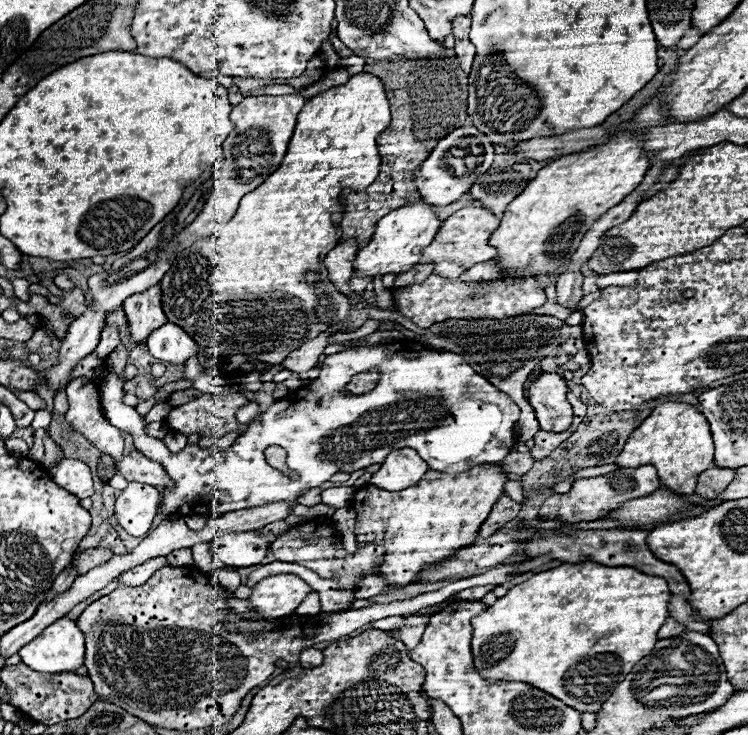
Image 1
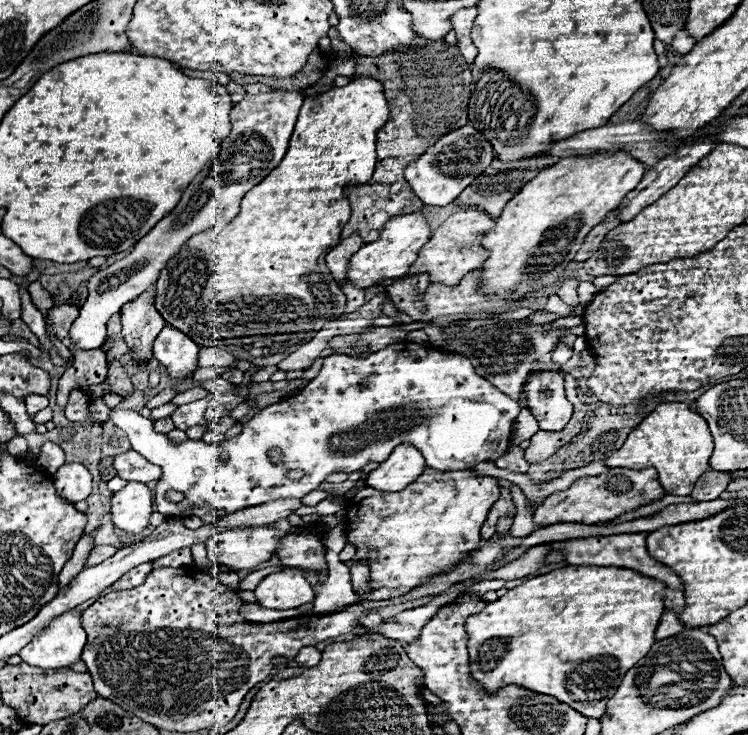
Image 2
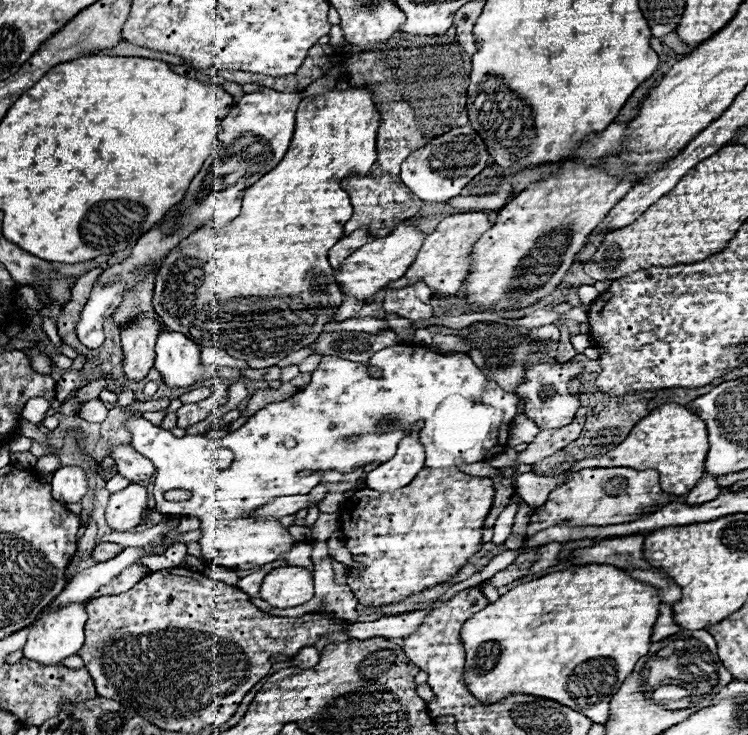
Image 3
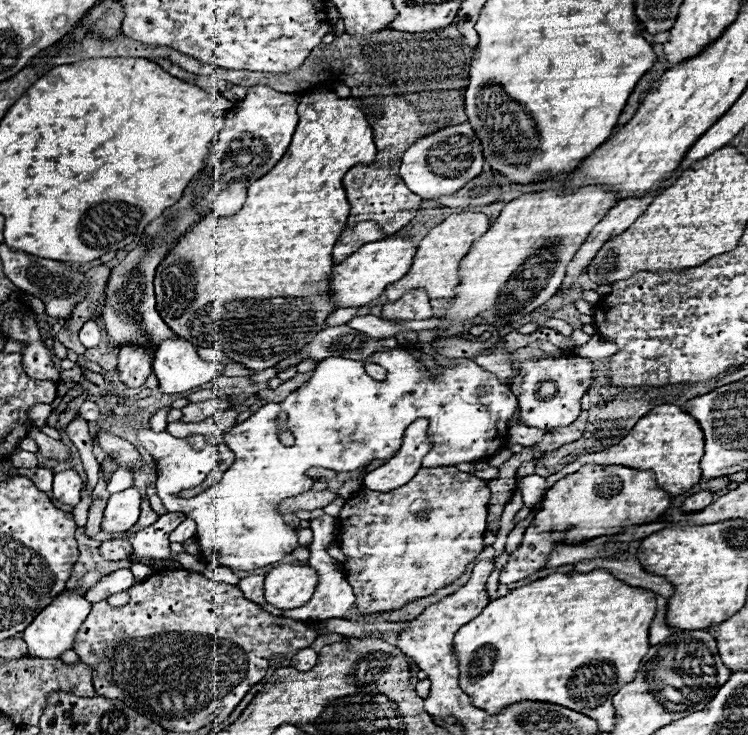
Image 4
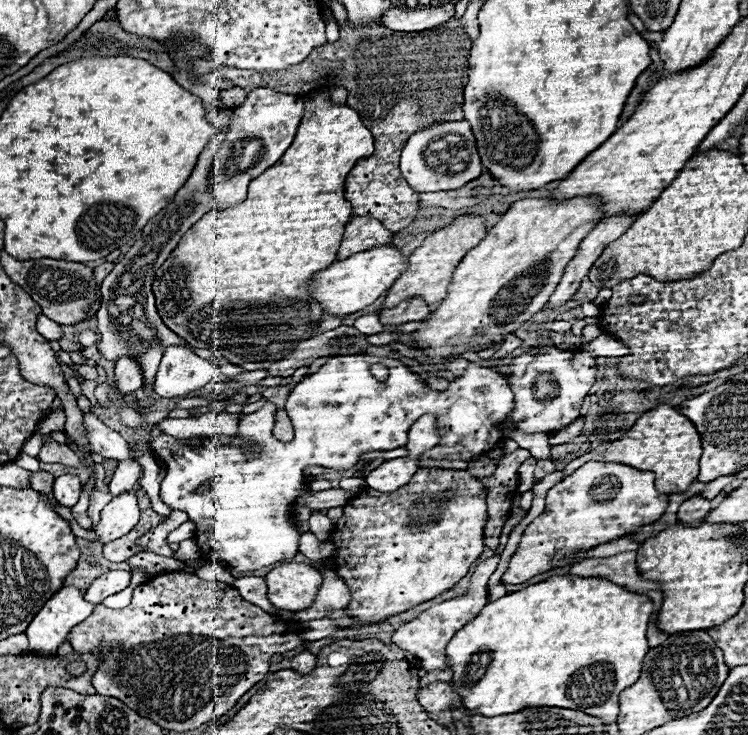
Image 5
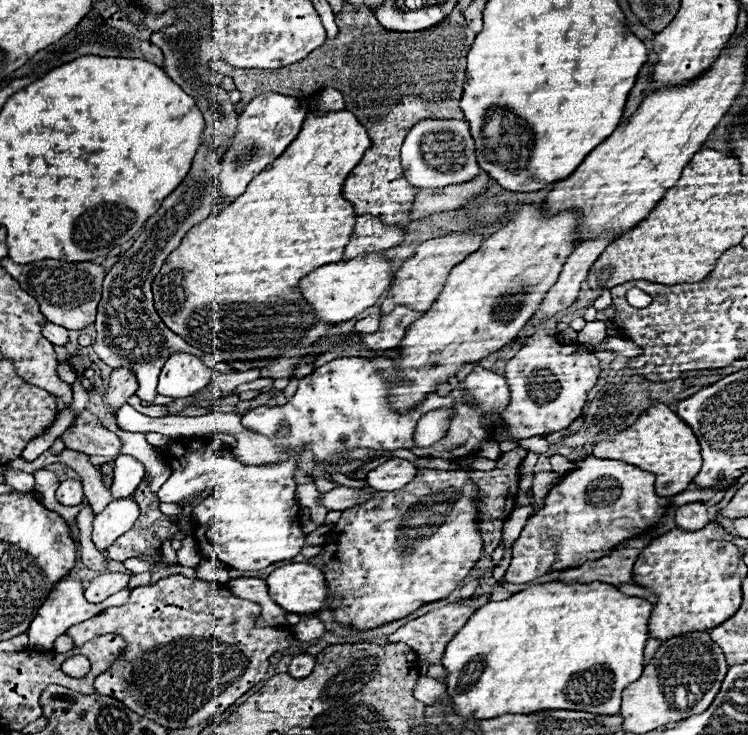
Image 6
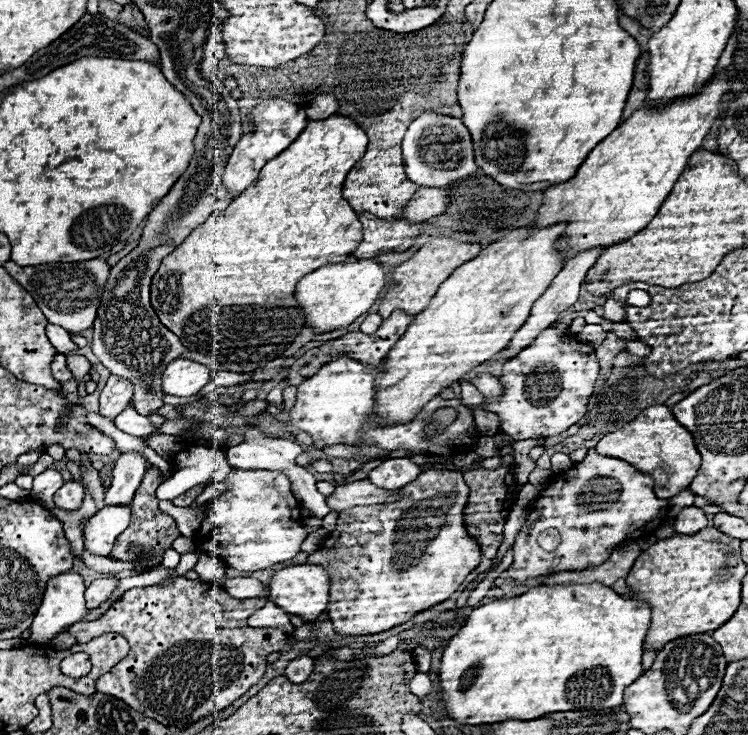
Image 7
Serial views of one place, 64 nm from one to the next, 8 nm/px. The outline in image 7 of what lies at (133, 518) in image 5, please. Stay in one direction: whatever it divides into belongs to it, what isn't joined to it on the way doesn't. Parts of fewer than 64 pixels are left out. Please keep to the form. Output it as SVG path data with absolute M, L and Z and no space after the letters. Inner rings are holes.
M106 506L98 510L84 534L86 548L98 556L110 556L110 550L120 532L124 532L132 522L132 506Z

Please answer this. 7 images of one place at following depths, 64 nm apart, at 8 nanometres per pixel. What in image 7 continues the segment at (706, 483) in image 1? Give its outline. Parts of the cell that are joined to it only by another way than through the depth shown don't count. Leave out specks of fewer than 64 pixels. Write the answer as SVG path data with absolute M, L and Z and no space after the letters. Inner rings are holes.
M688 506L684 508L678 516L676 516L676 522L674 522L674 528L676 532L680 534L696 534L700 532L702 528L708 526L708 518L704 514L702 508L698 506Z

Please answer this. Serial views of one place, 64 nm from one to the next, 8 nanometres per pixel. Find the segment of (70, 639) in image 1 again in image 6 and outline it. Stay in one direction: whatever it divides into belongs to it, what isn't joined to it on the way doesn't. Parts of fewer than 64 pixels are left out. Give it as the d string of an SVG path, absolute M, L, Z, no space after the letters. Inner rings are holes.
M70 576L62 578L62 580L52 588L52 592L48 594L44 606L38 610L38 614L34 616L34 620L32 620L32 624L30 624L28 632L26 632L28 638L30 638L30 648L40 650L40 652L52 650L56 638L62 636L62 634L66 634L66 630L68 630L70 626L74 626L74 624L78 624L78 622L84 622L84 620L92 618L92 616L98 614L100 610L126 604L130 592L130 588L124 588L120 592L108 597L100 604L90 604L90 602L84 600L84 588L80 586L78 580L74 580L74 578L70 578Z

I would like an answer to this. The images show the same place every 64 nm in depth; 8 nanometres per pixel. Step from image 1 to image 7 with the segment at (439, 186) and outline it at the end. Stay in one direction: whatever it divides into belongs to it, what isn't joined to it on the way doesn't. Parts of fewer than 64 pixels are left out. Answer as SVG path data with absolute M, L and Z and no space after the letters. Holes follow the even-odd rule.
M420 114L408 128L402 142L402 158L406 176L418 186L448 186L478 172L470 132L462 120L442 114Z

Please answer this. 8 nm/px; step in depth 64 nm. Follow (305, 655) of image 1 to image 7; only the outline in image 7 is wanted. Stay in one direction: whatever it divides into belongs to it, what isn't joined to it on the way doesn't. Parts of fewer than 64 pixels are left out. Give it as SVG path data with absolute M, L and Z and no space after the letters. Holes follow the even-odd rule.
M300 656L300 658L292 660L292 662L286 666L284 676L286 676L290 682L304 682L304 678L308 678L308 674L312 674L312 668L314 668L314 658L310 658L310 656Z

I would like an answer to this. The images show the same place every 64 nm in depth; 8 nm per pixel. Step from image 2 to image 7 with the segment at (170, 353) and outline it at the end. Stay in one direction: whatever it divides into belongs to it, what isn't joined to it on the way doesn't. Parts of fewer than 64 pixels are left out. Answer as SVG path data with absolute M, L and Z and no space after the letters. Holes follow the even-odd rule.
M188 358L172 360L162 372L162 392L188 398L210 382L210 368Z

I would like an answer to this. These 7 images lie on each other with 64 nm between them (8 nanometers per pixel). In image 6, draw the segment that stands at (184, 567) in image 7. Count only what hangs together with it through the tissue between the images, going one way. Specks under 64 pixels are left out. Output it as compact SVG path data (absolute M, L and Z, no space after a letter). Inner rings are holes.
M186 536L182 540L182 548L176 552L176 556L180 560L180 566L192 566L192 568L196 568L200 564L200 552L196 548L194 536Z

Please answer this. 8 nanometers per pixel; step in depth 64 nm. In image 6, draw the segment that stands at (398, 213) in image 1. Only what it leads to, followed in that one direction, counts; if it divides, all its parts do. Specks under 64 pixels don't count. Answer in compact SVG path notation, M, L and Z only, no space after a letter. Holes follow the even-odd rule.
M372 252L366 256L356 256L352 260L342 260L316 268L316 272L300 280L300 288L302 288L302 296L312 304L320 322L340 324L358 316L362 310L374 306L380 294L390 288L394 270L396 264L388 260L384 252Z

